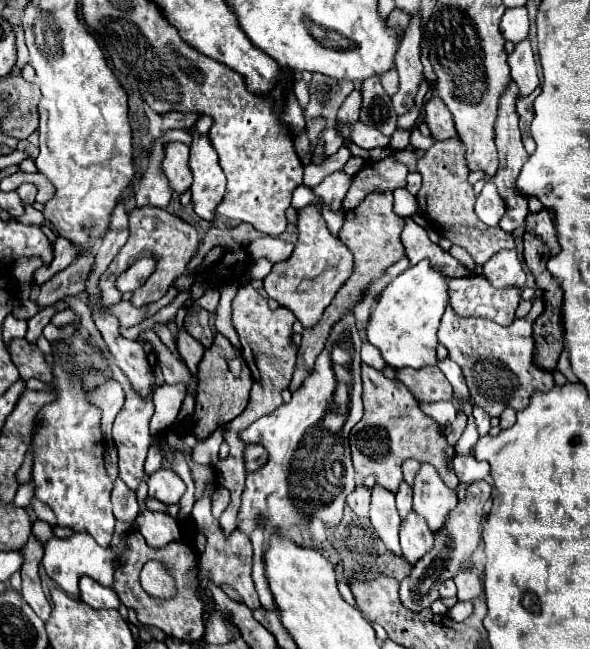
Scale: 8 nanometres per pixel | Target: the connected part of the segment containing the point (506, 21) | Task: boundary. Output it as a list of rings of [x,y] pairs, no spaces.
[[[507,8],[505,14],[501,16],[499,30],[505,40],[511,40],[515,44],[521,42],[523,38],[527,38],[527,32],[529,32],[527,10],[525,8]]]

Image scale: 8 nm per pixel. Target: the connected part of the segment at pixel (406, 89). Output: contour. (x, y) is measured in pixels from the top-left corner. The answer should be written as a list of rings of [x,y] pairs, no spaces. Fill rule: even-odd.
[[[415,14],[395,56],[401,88],[393,98],[393,108],[399,116],[413,108],[413,98],[419,90],[419,84],[425,80],[423,66],[419,60],[419,42],[421,42],[421,16]]]

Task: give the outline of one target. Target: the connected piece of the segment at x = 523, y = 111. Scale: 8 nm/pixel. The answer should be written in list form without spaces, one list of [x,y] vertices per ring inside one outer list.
[[[541,86],[535,88],[535,92],[531,96],[523,96],[517,100],[517,114],[519,114],[519,128],[523,134],[523,144],[527,148],[529,154],[533,154],[535,150],[535,142],[531,138],[531,120],[533,120],[533,100],[541,94]]]

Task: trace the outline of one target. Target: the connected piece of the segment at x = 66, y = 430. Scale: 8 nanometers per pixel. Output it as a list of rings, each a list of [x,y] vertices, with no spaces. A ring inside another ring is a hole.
[[[75,332],[73,338],[69,338],[69,342],[63,344],[55,344],[55,354],[59,356],[59,360],[53,366],[53,376],[55,376],[55,390],[57,390],[57,400],[53,404],[47,404],[41,414],[39,414],[39,428],[33,436],[33,482],[35,482],[35,498],[41,500],[43,504],[47,504],[55,516],[57,516],[57,524],[59,526],[69,526],[75,532],[87,532],[95,538],[97,544],[101,546],[109,546],[111,538],[113,538],[113,528],[115,528],[115,518],[111,514],[111,488],[113,482],[107,478],[105,474],[105,466],[103,466],[103,454],[105,454],[105,442],[103,442],[103,432],[99,428],[99,420],[101,420],[101,410],[93,404],[87,402],[85,398],[85,390],[91,390],[99,384],[103,384],[109,374],[109,370],[97,362],[103,362],[97,354],[97,346],[95,344],[87,344],[85,338],[89,338],[87,334]]]

